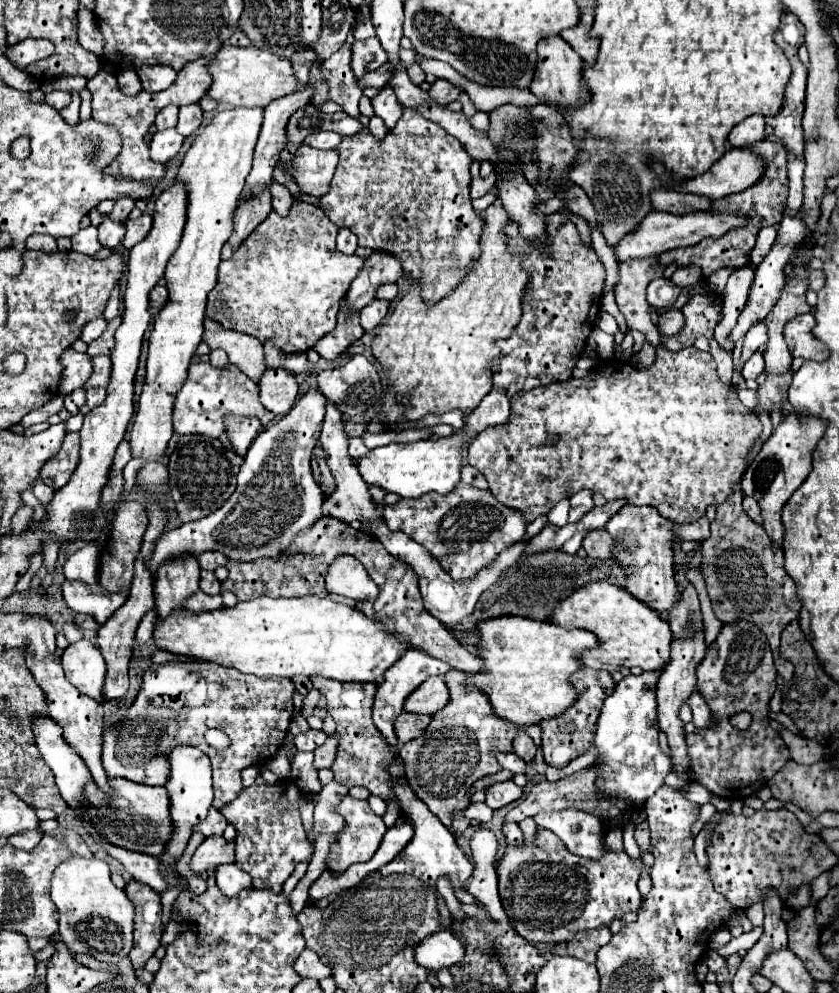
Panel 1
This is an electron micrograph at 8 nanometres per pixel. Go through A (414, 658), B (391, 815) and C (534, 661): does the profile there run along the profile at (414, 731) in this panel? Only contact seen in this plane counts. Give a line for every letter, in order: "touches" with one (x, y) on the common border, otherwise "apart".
A: touches (393, 727)
B: apart
C: apart

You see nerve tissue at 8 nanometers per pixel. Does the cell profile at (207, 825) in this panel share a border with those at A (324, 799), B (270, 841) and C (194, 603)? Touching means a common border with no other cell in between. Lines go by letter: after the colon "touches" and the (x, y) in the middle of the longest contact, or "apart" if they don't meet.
A: apart
B: touches (224, 817)
C: apart

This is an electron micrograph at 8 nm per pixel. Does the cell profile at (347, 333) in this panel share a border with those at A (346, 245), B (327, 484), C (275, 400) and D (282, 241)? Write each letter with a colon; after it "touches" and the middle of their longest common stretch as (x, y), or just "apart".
A: apart
B: apart
C: apart
D: touches (335, 324)

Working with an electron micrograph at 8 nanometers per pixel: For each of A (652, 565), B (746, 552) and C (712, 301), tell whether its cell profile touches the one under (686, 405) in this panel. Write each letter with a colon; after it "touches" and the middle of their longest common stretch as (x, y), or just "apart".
A: touches (655, 508)
B: touches (729, 495)
C: touches (674, 350)

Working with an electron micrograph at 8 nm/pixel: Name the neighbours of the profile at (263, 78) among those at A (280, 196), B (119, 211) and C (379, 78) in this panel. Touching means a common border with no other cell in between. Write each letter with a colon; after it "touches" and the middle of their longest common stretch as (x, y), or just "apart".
A: apart
B: apart
C: apart

